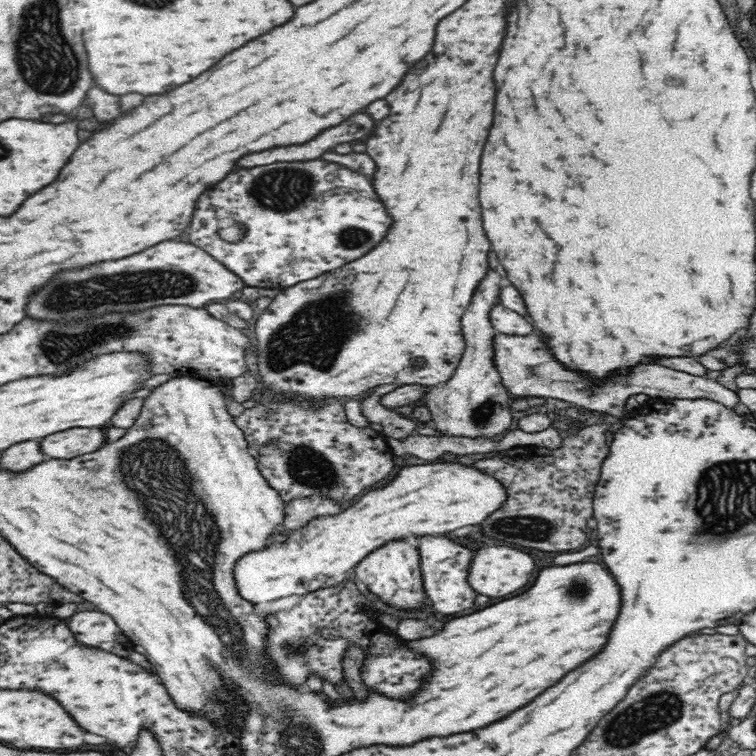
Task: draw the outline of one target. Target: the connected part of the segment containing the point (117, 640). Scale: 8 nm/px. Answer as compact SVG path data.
M99 610L81 611L66 621L78 642L129 659L131 641L109 614Z

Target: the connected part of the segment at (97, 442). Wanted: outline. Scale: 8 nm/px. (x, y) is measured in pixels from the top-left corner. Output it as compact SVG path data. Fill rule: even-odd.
M68 428L66 432L56 432L40 440L44 454L50 459L76 458L96 452L107 442L103 428Z

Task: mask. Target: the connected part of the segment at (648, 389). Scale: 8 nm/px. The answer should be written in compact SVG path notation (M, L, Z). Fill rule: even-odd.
M532 332L528 336L510 336L496 334L494 336L494 363L500 371L502 383L512 397L557 398L564 402L572 402L583 410L590 410L600 415L610 414L619 419L626 416L624 408L630 396L639 398L653 397L660 399L710 399L725 407L734 409L738 404L739 395L734 391L720 385L718 381L706 376L692 375L673 368L664 368L660 364L640 364L630 370L626 376L608 378L596 382L588 376L582 376L578 370L566 372L566 365L558 361L550 351L544 336ZM646 394L646 396L642 396Z

